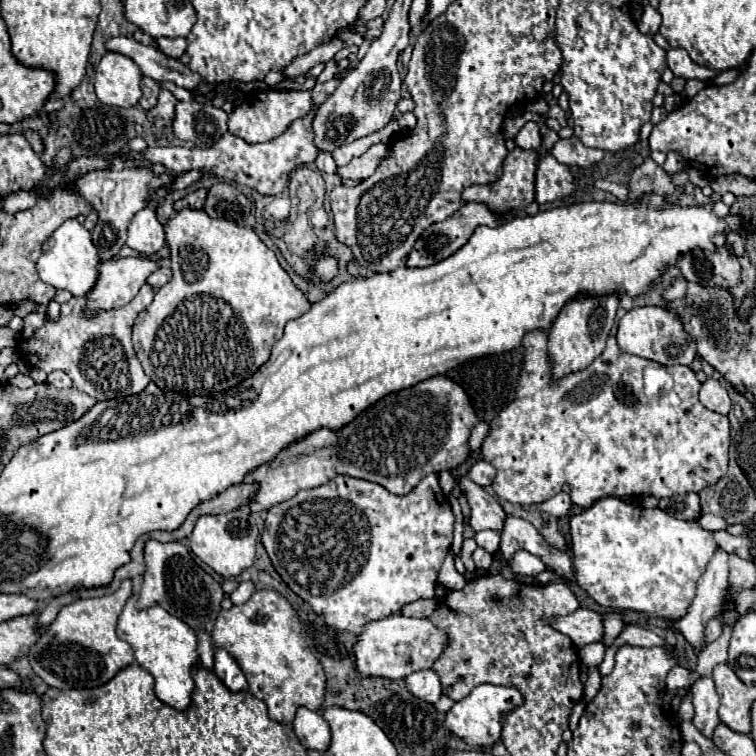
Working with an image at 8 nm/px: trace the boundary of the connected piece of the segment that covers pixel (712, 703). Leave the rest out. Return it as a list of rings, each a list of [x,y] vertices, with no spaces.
[[[699,678],[693,686],[693,706],[695,706],[695,716],[693,716],[693,724],[695,728],[705,736],[705,738],[713,738],[715,728],[719,726],[719,698],[713,686],[711,678]]]

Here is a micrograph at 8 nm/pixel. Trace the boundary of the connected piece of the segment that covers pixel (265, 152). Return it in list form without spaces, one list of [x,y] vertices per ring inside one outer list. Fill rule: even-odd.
[[[333,78],[325,84],[317,84],[313,88],[315,108],[305,118],[293,122],[293,126],[289,126],[287,132],[283,132],[279,138],[275,138],[271,142],[247,144],[245,140],[227,132],[217,144],[213,144],[211,148],[205,148],[205,150],[201,150],[201,148],[191,150],[191,148],[183,148],[183,146],[167,146],[167,148],[147,148],[141,154],[125,150],[125,154],[133,154],[133,158],[149,158],[149,162],[163,164],[167,170],[173,170],[173,172],[185,172],[185,170],[191,170],[191,168],[205,168],[219,178],[225,178],[225,180],[231,180],[231,182],[237,182],[237,184],[245,184],[249,188],[257,190],[259,194],[267,194],[267,196],[281,194],[287,188],[289,172],[297,164],[307,164],[307,162],[315,160],[319,150],[313,146],[313,132],[309,130],[309,126],[311,126],[311,120],[313,120],[313,114],[315,114],[317,106],[321,102],[325,102],[325,98],[337,88],[339,80],[341,78]],[[295,124],[299,124],[299,126],[295,126]]]

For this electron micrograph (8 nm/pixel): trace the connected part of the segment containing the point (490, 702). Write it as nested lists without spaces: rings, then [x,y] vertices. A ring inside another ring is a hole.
[[[481,684],[477,686],[467,698],[459,700],[445,716],[445,726],[451,734],[463,738],[471,746],[487,746],[491,742],[497,742],[501,738],[501,718],[503,714],[513,712],[515,708],[523,706],[525,696],[515,686],[493,686],[493,684]]]

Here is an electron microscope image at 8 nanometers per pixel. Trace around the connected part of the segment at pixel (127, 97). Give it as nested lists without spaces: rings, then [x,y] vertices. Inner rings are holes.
[[[107,52],[95,68],[95,94],[101,102],[119,108],[131,108],[141,98],[139,66],[117,52]]]

